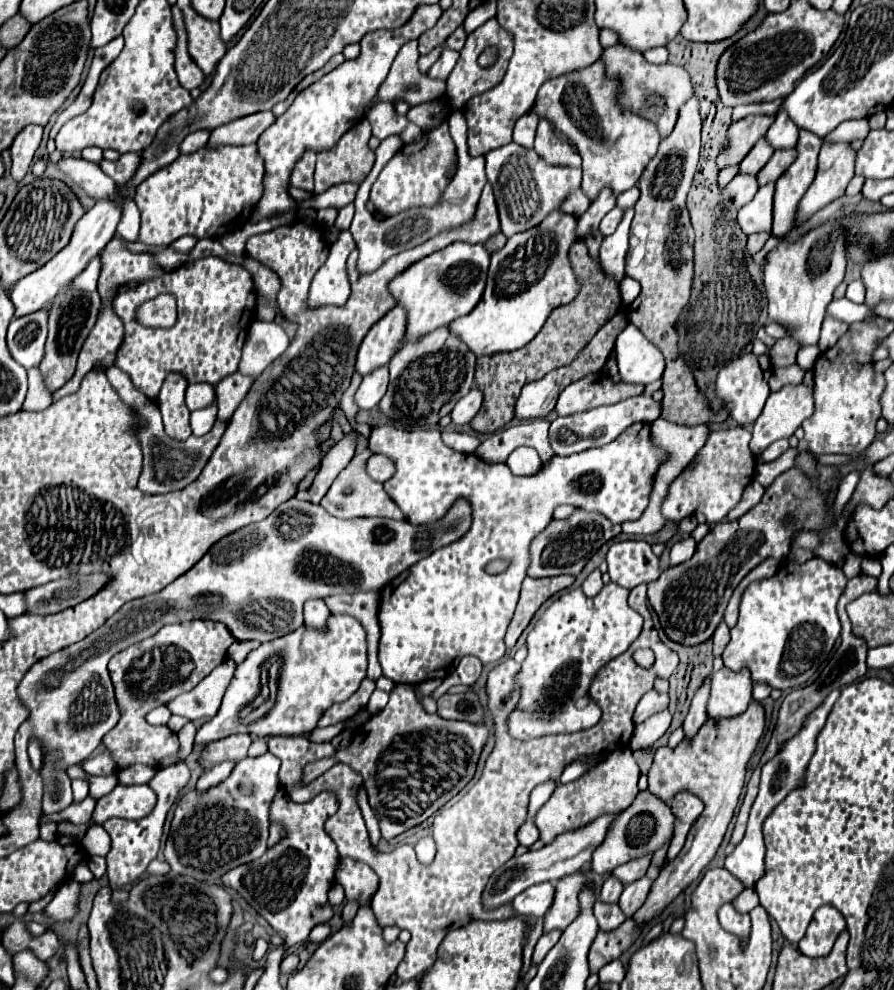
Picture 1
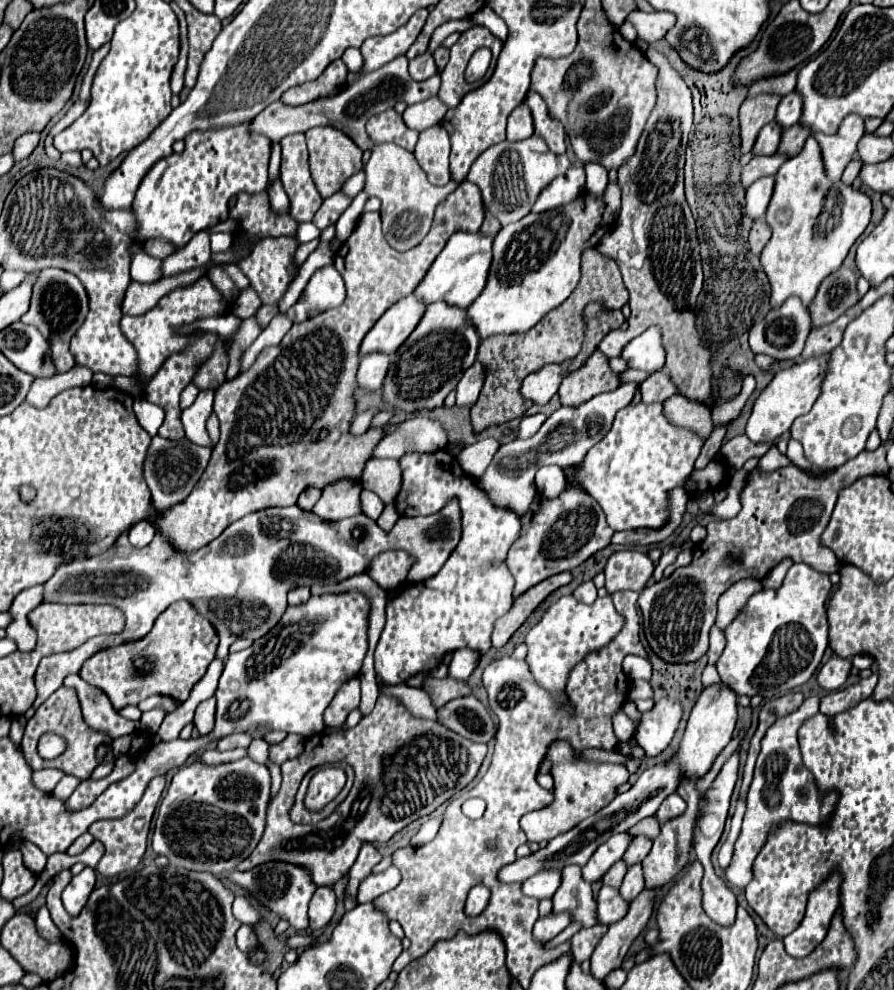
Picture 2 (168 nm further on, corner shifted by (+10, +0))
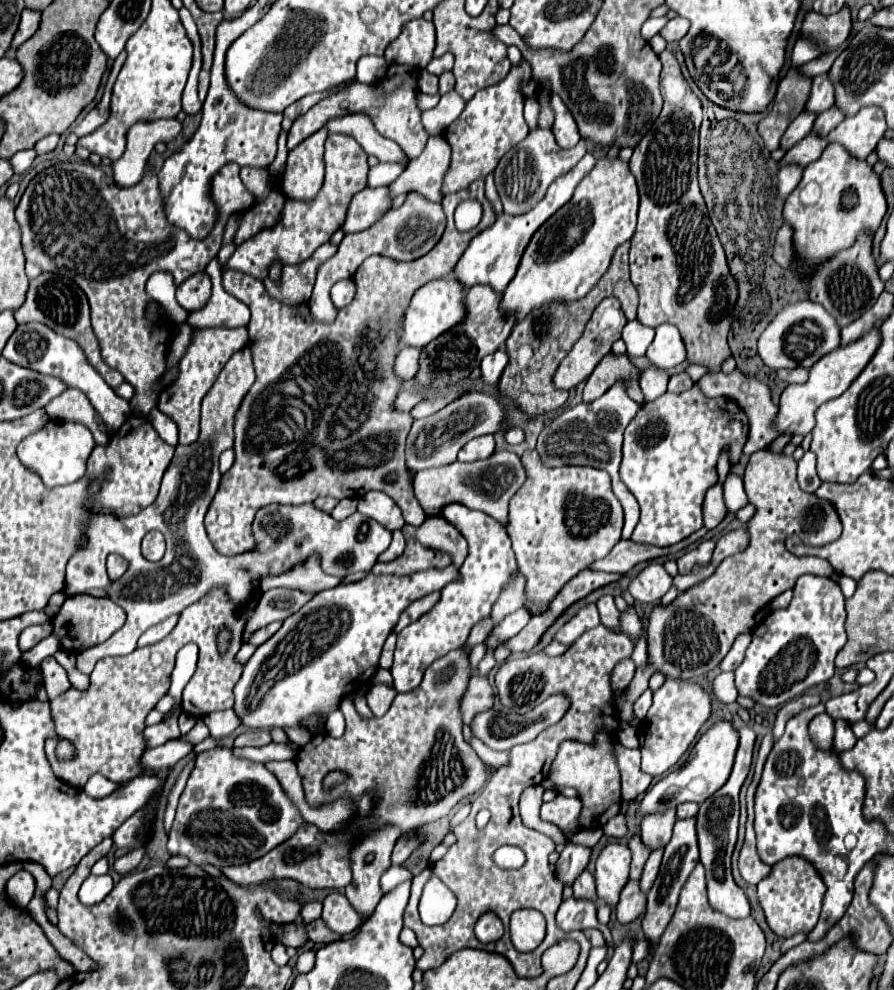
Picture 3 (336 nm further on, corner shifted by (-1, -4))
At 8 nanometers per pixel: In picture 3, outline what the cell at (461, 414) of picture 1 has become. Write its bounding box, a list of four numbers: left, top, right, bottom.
[480,348,508,386]

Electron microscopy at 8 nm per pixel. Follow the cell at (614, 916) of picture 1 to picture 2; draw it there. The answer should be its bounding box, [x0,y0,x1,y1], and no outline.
[597,886,629,924]

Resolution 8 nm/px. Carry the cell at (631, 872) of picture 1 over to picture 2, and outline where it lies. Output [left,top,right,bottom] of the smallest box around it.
[623,834,653,866]

